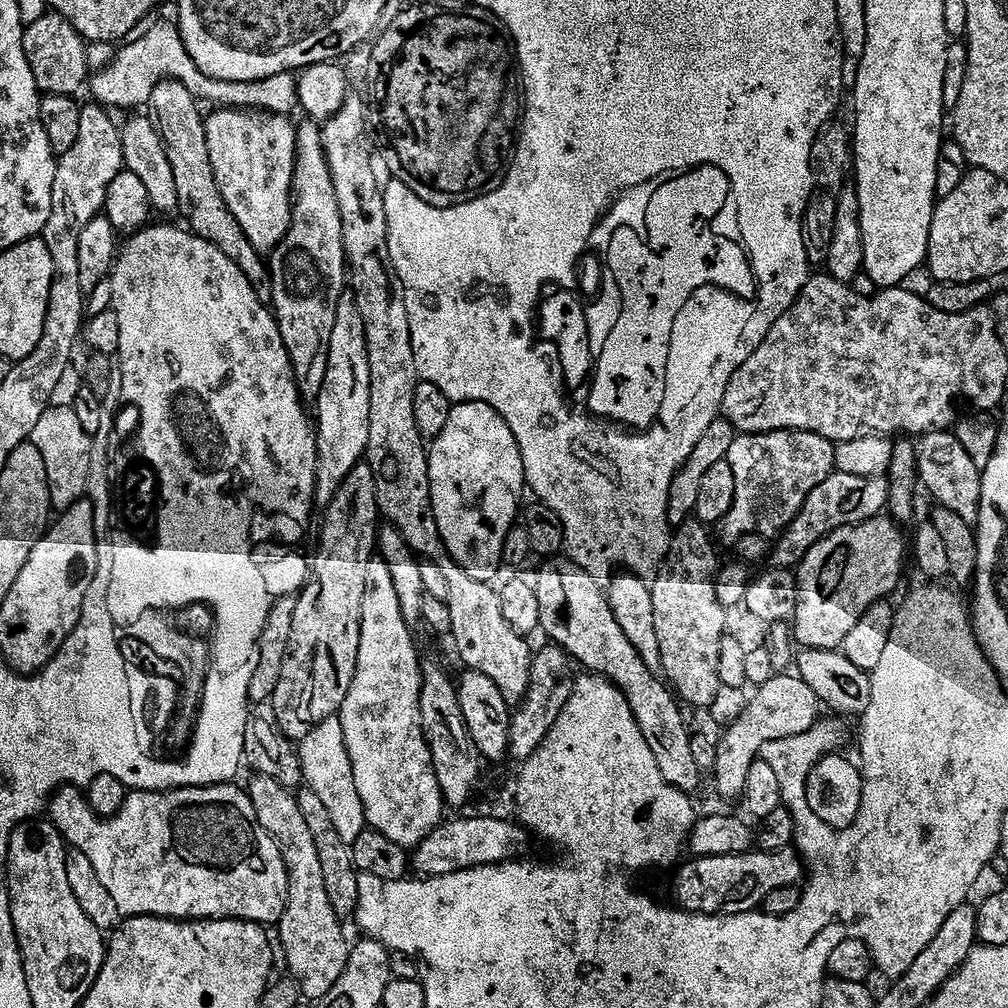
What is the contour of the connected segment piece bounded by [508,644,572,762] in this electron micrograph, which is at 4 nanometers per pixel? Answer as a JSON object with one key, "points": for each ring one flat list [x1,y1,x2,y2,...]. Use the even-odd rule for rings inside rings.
{"points":[[546,644,538,654,533,655,531,670,528,672,527,694,512,712,508,738,509,757,512,756,517,762,526,761,536,753,569,701,572,677,566,671,566,662,568,658,564,650,553,644]]}

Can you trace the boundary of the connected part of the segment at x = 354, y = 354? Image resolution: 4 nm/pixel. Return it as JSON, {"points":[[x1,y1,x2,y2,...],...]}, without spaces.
{"points":[[351,295,341,296,338,310,334,318,334,330,330,334,330,350,328,351,328,365,322,382,322,390,314,401,316,408,316,424,314,420,314,435,316,438,316,499,315,507,327,510,334,494,342,486,342,482,358,466,368,451,370,438,370,362,368,361,368,347,366,346,366,326,362,322,362,314,358,310,355,299]]}

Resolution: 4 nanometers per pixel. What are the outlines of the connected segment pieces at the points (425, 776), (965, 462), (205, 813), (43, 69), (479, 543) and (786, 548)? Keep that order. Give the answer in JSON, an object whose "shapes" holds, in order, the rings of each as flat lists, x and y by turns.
{"shapes":[[[369,559,364,577,368,588,360,611,356,673,338,715,367,827,402,849,415,850,430,832,440,827,440,815,446,812,420,728,422,662,416,658,412,630,400,610,394,580,383,560]],[[951,431,926,432,915,441,916,465,920,471,919,483,936,499,935,503,952,510,966,523,975,525,980,509,980,477,982,469,974,464,970,454,962,446,959,435]],[[235,783,211,784,209,788,171,788,169,792,138,792,129,791,125,795,120,808,113,816,101,818,93,812,83,795,80,796,75,787,65,786,51,797,47,805,47,815,52,815,56,828,72,843,71,847,87,858,98,882,112,899,113,909,121,912,121,917,158,916,169,920,245,920,251,924,261,926,275,925,280,915,284,913,284,904,288,901,288,872,284,868,284,860,276,849,276,844,266,835,258,835,257,825,254,823,250,801,243,791,236,789]],[[45,14,42,18,31,21,24,30,24,54,30,64,30,70,34,76,34,82,41,93,53,96,79,97,79,92,86,88,90,80,88,67,88,44,78,30,65,16]],[[456,404,428,448,434,518,452,561,467,576,495,581,506,536,518,520,516,495,525,491,522,454,510,426,485,404]],[[833,471,807,496,799,514,779,537,779,567,792,568,804,559,805,554,829,533,850,525,861,524,881,515,888,504,889,484,884,476,860,476]]]}

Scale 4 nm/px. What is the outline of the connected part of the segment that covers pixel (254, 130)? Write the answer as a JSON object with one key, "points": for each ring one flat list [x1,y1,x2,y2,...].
{"points":[[216,110,204,122,210,166,218,190,230,214,234,214,246,238,258,250,275,248,288,232,296,179,296,128,290,121,287,115,261,114,253,110]]}

